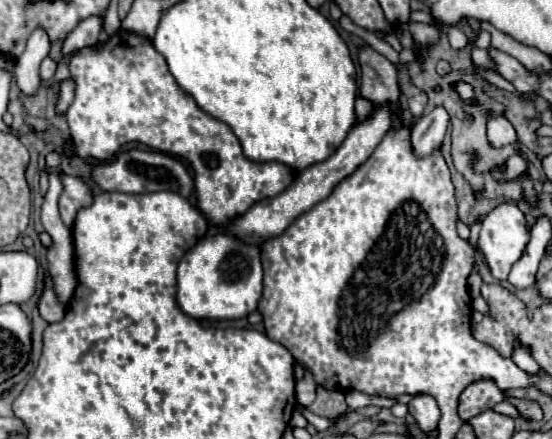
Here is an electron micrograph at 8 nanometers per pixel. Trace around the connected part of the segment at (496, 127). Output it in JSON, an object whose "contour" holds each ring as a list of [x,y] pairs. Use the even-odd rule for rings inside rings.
{"contour":[[[489,112],[489,116],[487,116],[487,140],[489,140],[491,148],[501,148],[505,144],[517,142],[517,136],[515,136],[511,122],[505,116],[495,116]]]}

